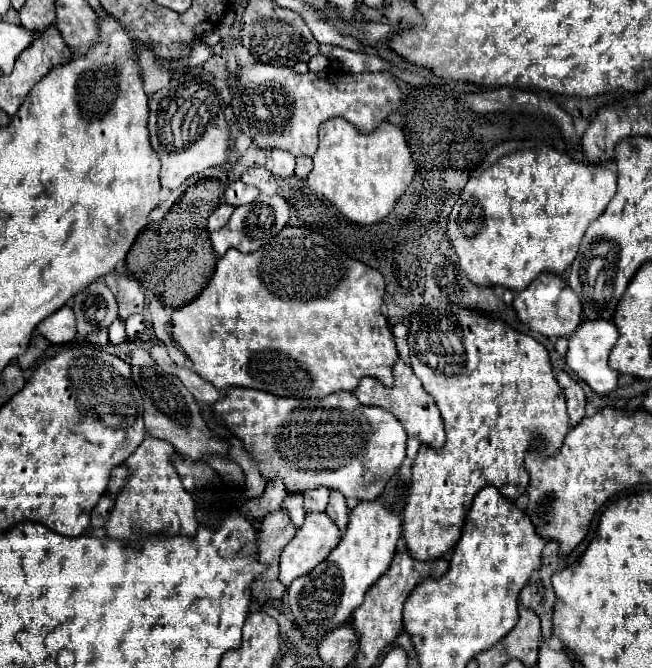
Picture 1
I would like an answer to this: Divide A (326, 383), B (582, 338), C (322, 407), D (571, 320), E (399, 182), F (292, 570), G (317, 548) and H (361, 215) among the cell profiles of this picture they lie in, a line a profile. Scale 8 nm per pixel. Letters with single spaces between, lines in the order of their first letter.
A
B
C
D
E H
F G

